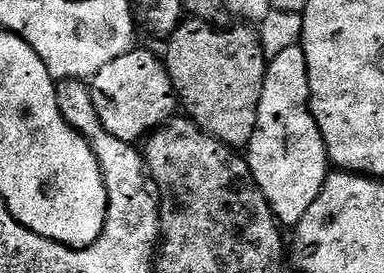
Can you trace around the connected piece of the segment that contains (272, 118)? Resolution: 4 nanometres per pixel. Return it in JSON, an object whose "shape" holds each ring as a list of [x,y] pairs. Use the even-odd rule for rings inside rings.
{"shape":[[[300,44],[288,47],[275,58],[267,61],[265,66],[265,82],[263,95],[259,99],[259,111],[255,123],[255,135],[251,135],[251,143],[247,147],[247,160],[251,167],[251,175],[259,187],[259,191],[267,199],[273,216],[285,227],[296,227],[303,215],[307,215],[307,207],[315,203],[315,195],[323,187],[326,177],[331,172],[331,162],[323,135],[309,109],[309,72],[307,71],[307,55]]]}

